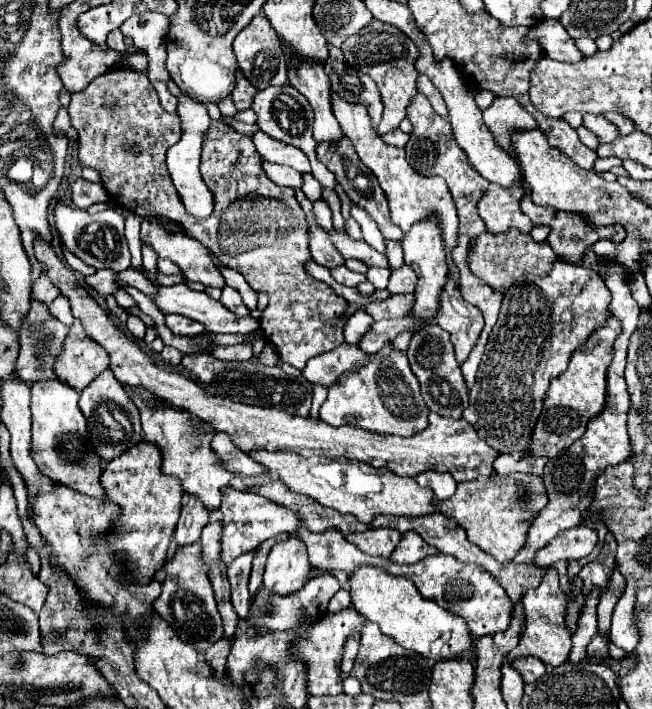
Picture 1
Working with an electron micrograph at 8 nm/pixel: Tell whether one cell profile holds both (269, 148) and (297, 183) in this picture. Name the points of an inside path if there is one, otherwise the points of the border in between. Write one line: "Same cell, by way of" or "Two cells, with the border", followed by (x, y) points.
Two cells, with the border (263, 161), (273, 162), (279, 165), (286, 165), (292, 167), (293, 169), (296, 169), (299, 173), (303, 174)

